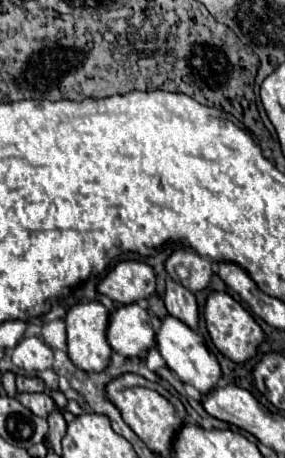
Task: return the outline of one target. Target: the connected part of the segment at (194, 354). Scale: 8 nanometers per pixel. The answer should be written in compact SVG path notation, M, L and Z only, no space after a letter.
M167 315L161 319L161 327L155 333L155 347L165 359L167 367L185 383L193 385L197 391L207 393L217 385L217 379L221 377L221 367L217 363L217 357L209 353L205 341L201 335L197 335L193 329L189 329L179 319Z

